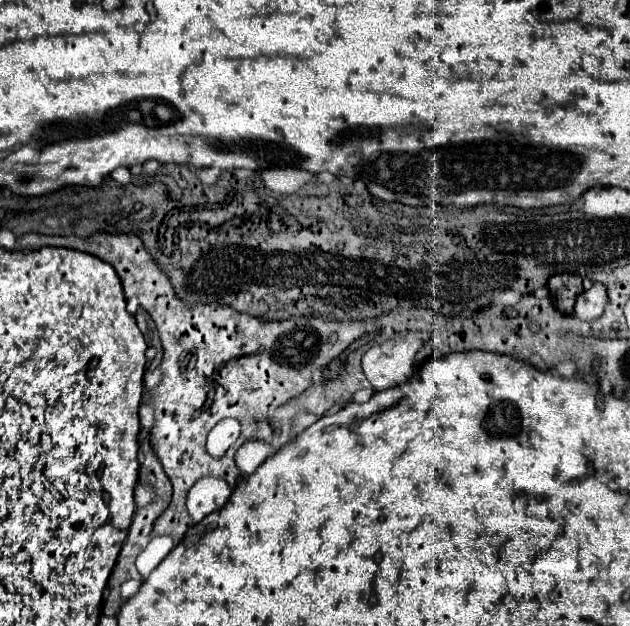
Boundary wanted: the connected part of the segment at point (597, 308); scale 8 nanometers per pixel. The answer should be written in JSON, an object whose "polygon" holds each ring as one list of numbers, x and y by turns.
{"polygon":[[593,284,589,290,585,290,585,292,577,298,577,302,575,302,575,316,577,316,579,320,593,322,593,320,597,320,597,318,603,314,605,304,607,304,605,286]]}

